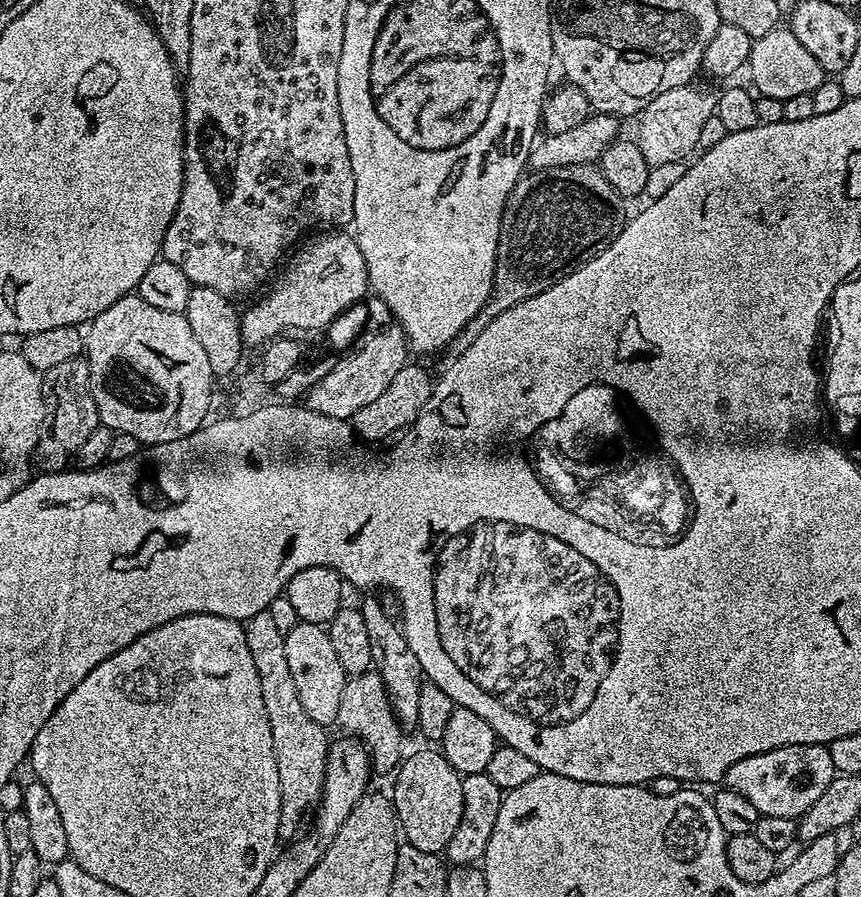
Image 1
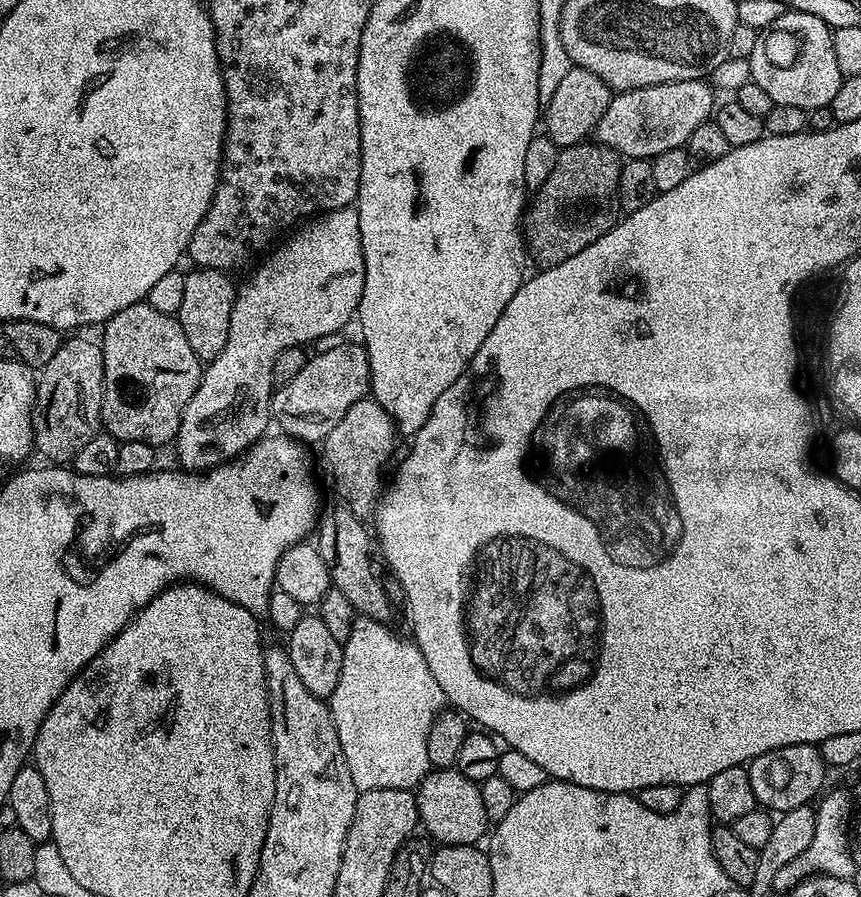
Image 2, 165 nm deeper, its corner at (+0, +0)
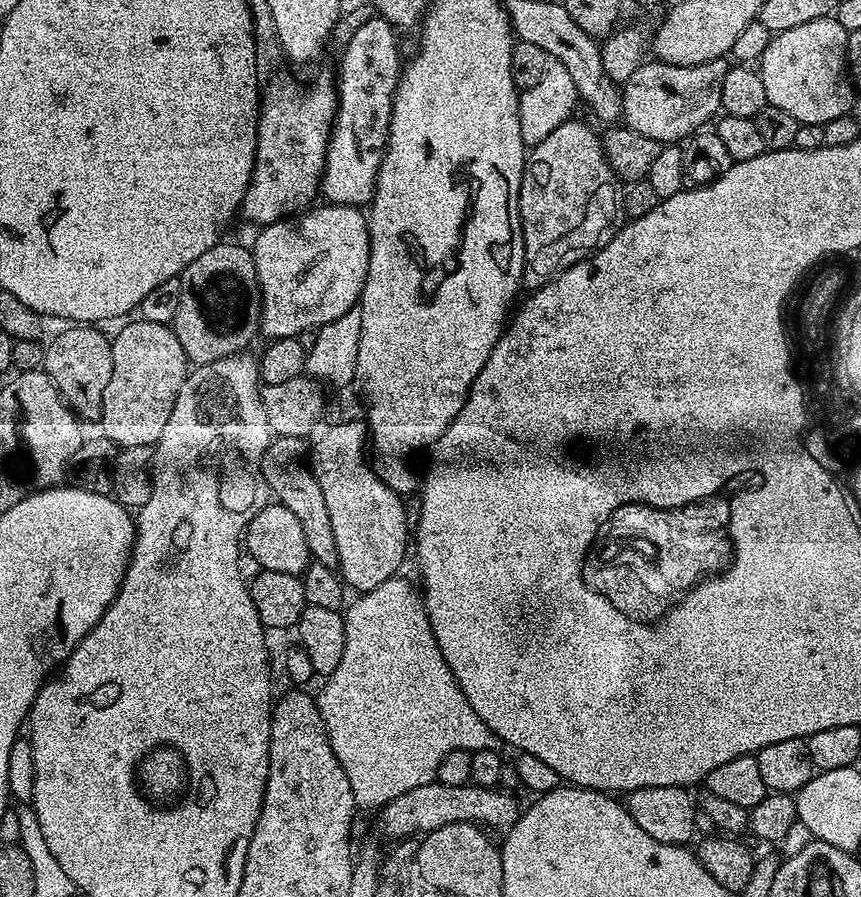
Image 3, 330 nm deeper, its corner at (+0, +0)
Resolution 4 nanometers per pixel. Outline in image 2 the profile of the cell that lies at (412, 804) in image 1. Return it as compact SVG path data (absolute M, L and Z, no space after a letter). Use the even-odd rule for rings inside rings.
M455 768L435 769L427 774L421 780L417 787L416 805L419 810L418 822L423 828L436 840L439 845L477 845L480 838L487 833L490 823L487 818L486 808L482 800L482 794L479 785L470 779L466 779L462 773Z

